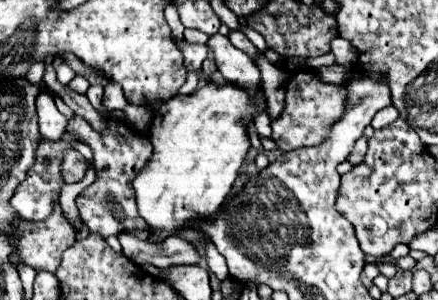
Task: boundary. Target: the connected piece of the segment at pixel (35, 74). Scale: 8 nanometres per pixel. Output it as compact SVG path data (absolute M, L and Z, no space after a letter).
M35 63L35 65L29 69L29 73L27 73L27 81L39 85L43 93L53 95L53 91L49 91L49 89L45 87L45 83L43 83L43 71L45 71L45 65L43 65L43 63Z

